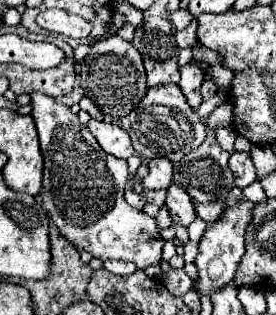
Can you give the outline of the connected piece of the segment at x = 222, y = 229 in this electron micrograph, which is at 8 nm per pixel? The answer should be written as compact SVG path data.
M238 200L234 206L228 206L220 220L216 220L214 224L208 226L208 230L204 232L200 246L198 246L198 256L196 256L196 268L198 268L198 292L210 296L212 292L220 290L220 286L226 286L234 274L236 274L236 266L240 264L240 258L244 256L244 232L248 228L248 224L252 222L252 208L256 206L256 202L252 200Z

